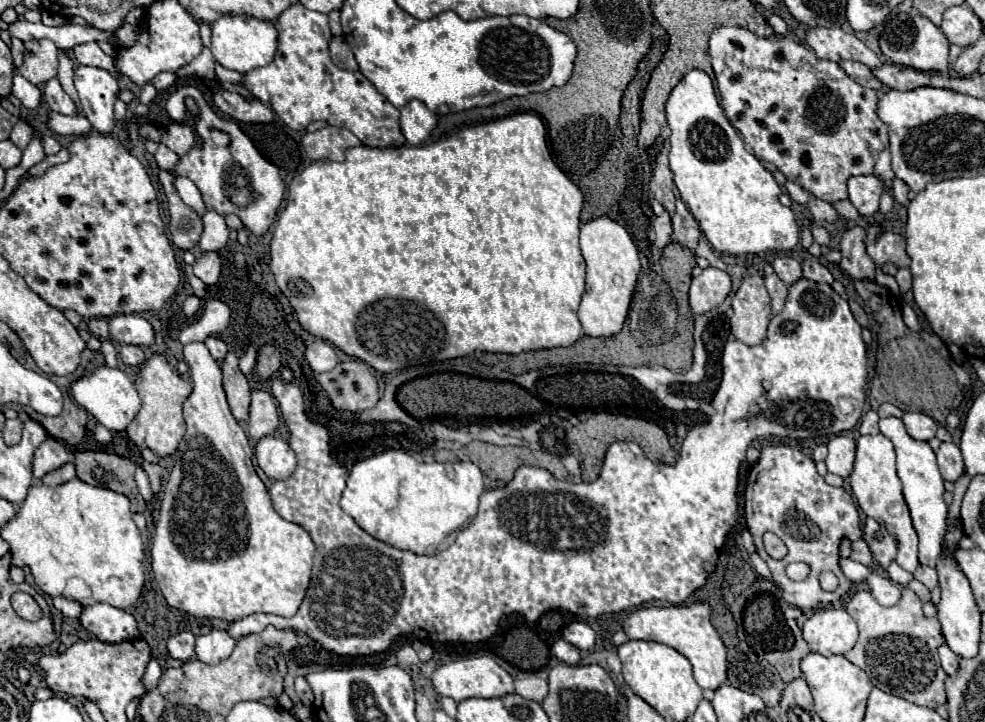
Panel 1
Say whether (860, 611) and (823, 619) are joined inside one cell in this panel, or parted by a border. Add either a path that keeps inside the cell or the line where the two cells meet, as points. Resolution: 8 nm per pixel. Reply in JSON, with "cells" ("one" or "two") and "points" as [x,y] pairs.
{"cells":"two","points":[[843,605],[846,612],[856,621],[859,630],[856,645],[845,655]]}

